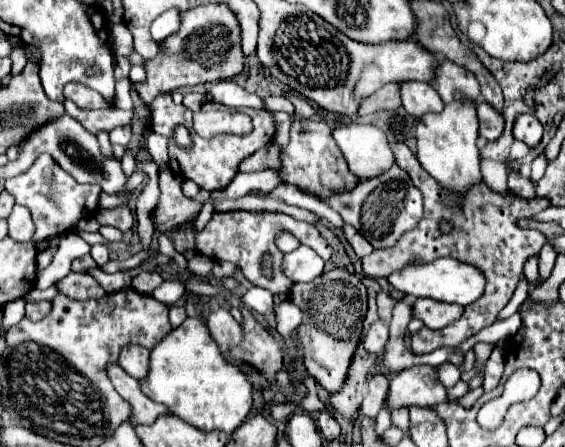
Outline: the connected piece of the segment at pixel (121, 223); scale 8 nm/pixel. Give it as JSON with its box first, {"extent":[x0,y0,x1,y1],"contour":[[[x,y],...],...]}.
{"extent":[95,205,133,231],"contour":[[[127,205],[113,207],[113,209],[99,209],[95,213],[95,221],[99,225],[113,225],[121,231],[129,231],[133,227],[133,213]]]}

